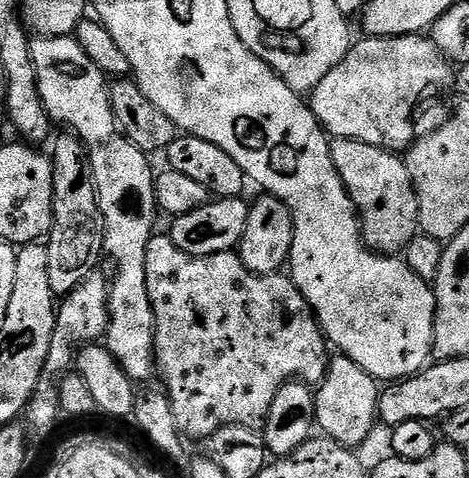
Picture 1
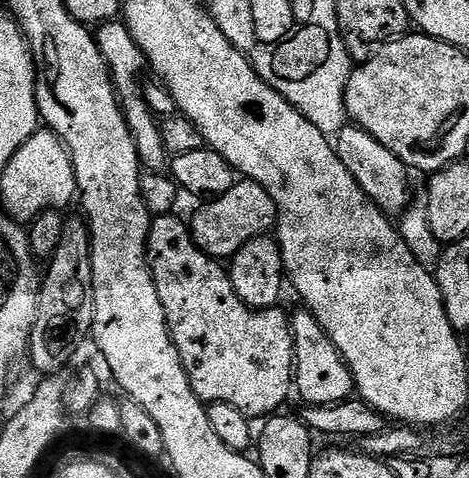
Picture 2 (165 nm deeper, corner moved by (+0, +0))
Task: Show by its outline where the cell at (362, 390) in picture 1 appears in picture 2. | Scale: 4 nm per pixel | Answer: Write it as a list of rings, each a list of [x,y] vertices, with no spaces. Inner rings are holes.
[[[307,310],[292,312],[290,327],[292,330],[292,353],[294,354],[294,392],[301,396],[308,406],[318,404],[337,404],[353,395],[352,371],[342,354],[334,346],[334,342],[322,330],[322,326],[312,313]]]

